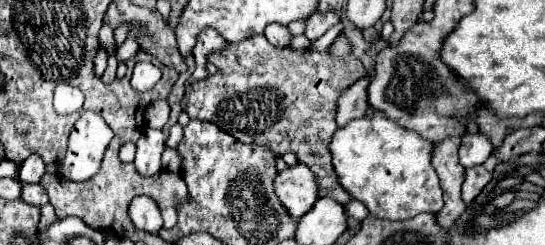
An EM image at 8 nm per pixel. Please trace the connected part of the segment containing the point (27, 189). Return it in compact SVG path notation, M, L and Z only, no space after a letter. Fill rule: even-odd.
M23 183L23 189L21 189L21 199L29 205L39 205L43 207L49 197L47 197L47 191L43 189L41 183Z

